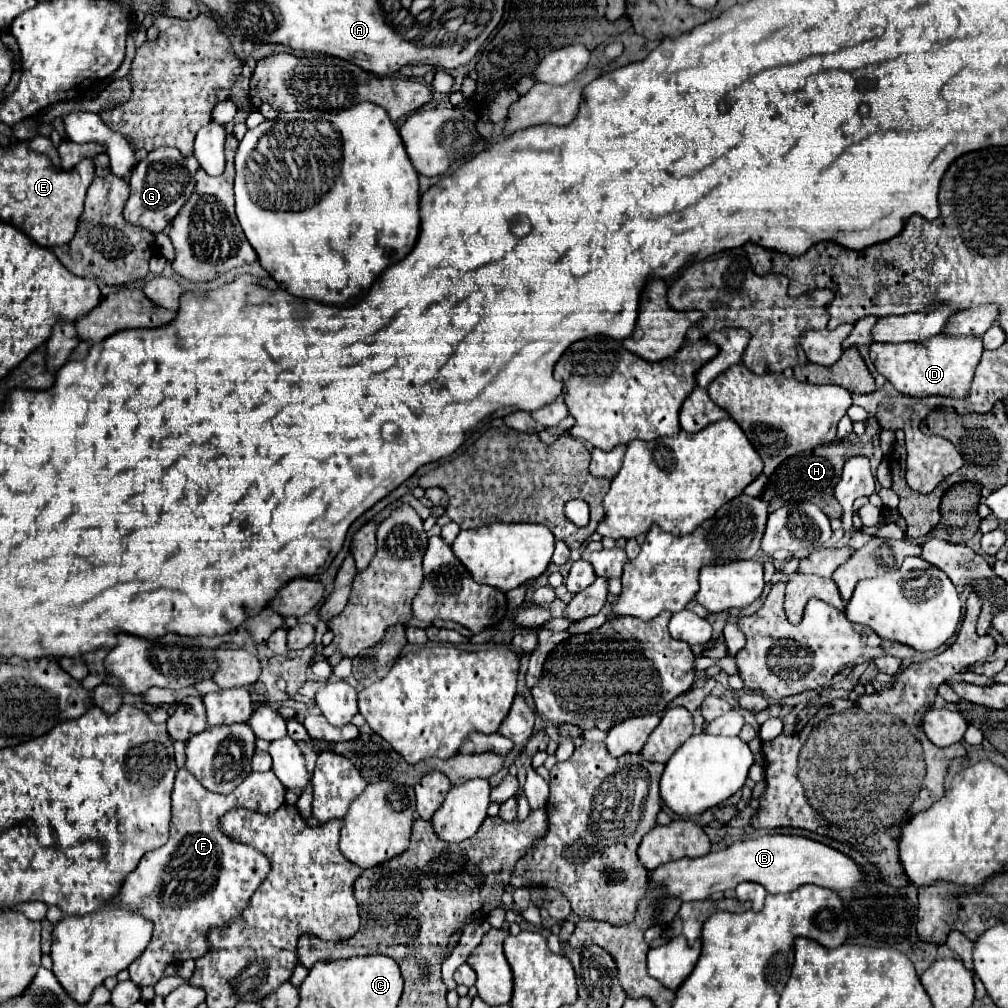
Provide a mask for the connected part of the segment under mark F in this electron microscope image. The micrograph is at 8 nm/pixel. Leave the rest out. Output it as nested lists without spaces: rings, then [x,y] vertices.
[[[179,769],[171,795],[171,835],[169,841],[143,855],[139,867],[123,881],[115,903],[135,907],[153,923],[153,939],[145,953],[129,965],[131,981],[139,987],[153,987],[169,965],[197,959],[207,953],[207,933],[211,927],[223,927],[239,915],[251,895],[267,877],[271,863],[249,845],[227,839],[219,831],[219,819],[233,807],[245,807],[259,813],[273,813],[285,801],[285,787],[273,771],[251,773],[235,791],[219,795],[207,791],[187,771]]]

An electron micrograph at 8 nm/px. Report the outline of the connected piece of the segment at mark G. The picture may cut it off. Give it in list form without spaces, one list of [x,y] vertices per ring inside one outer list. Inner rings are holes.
[[[159,147],[151,151],[143,161],[137,163],[137,167],[131,173],[131,195],[125,205],[125,219],[131,225],[139,225],[143,229],[149,229],[153,233],[163,231],[173,217],[179,213],[183,203],[191,197],[195,189],[195,171],[199,169],[197,159],[181,155],[179,149],[173,147]]]

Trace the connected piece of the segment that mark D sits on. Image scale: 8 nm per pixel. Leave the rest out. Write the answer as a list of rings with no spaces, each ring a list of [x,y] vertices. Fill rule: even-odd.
[[[933,335],[921,343],[873,343],[869,347],[871,361],[875,369],[903,395],[909,397],[929,397],[943,395],[963,399],[971,389],[975,367],[979,365],[983,353],[983,343],[977,337],[949,337]]]

